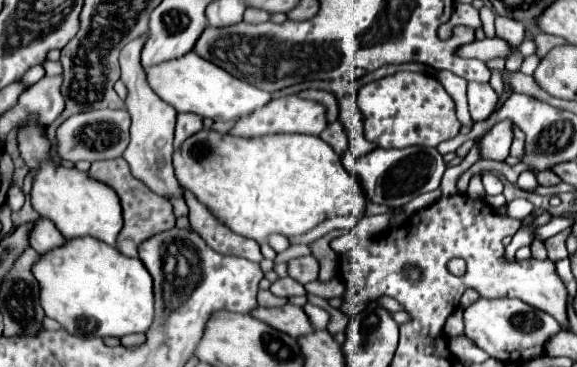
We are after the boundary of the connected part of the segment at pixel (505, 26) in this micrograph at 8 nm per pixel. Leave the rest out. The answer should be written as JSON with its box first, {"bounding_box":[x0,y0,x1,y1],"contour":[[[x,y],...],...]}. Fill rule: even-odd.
{"bounding_box":[495,17,525,45],"contour":[[[495,17],[495,31],[497,37],[509,41],[511,45],[519,45],[525,37],[525,25],[523,23],[515,23],[513,19],[503,19],[503,17]]]}

